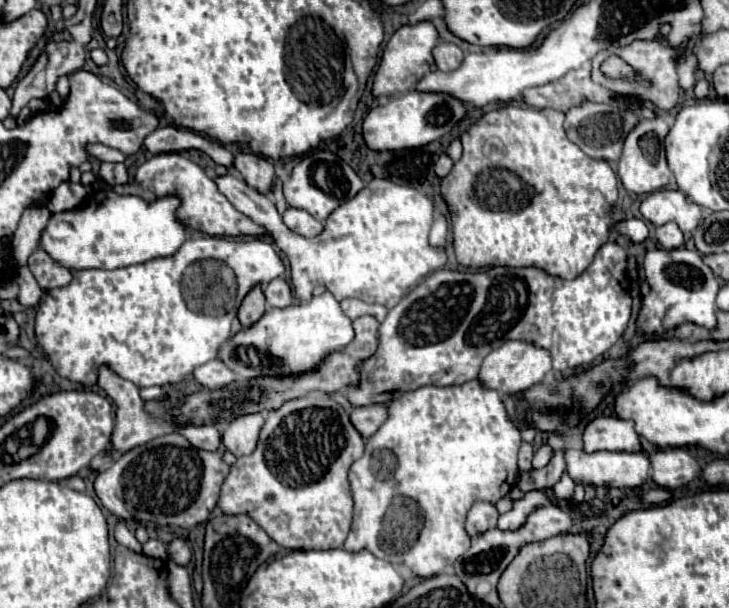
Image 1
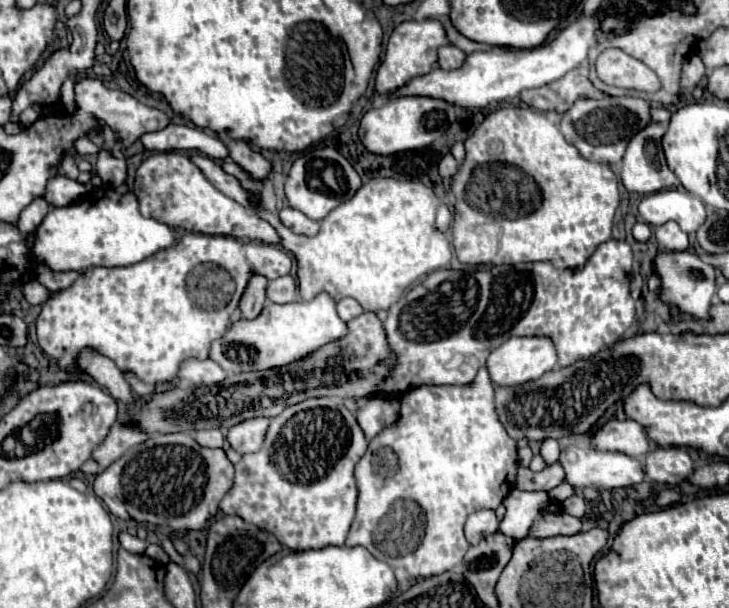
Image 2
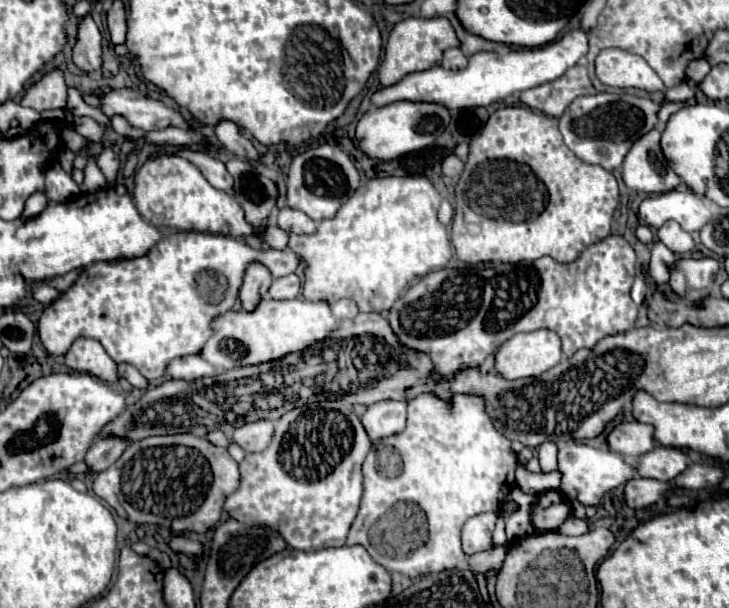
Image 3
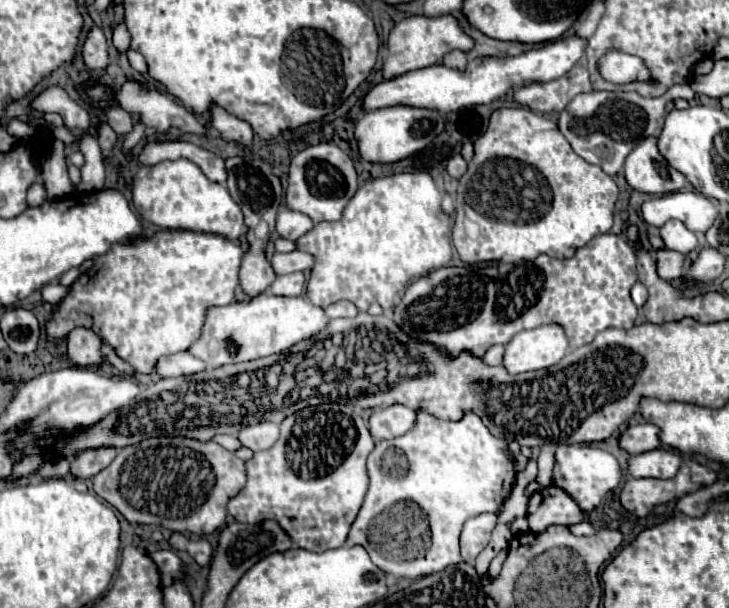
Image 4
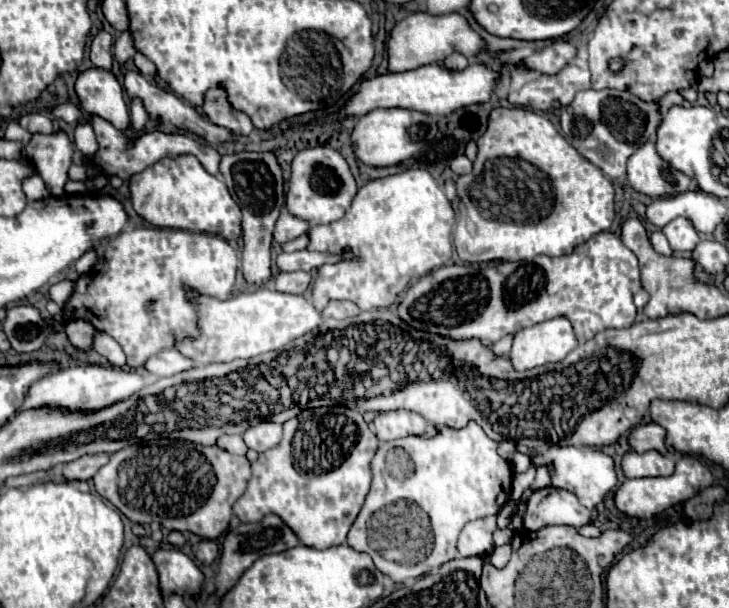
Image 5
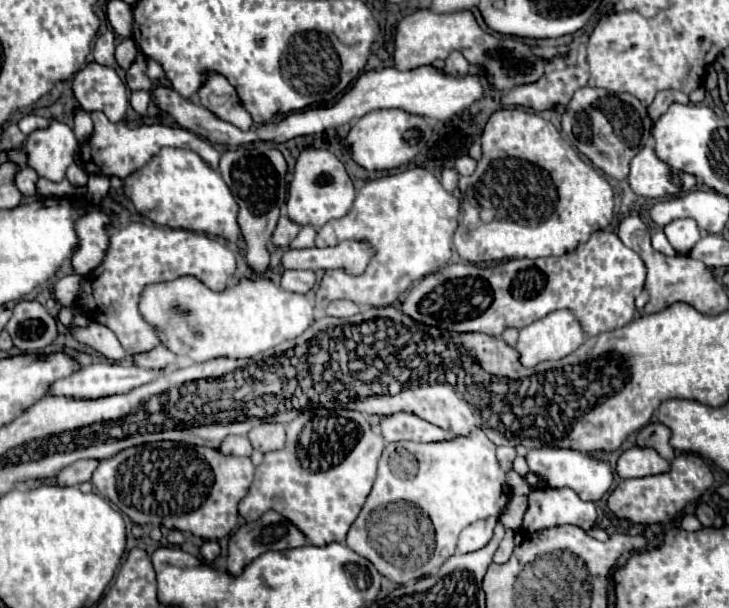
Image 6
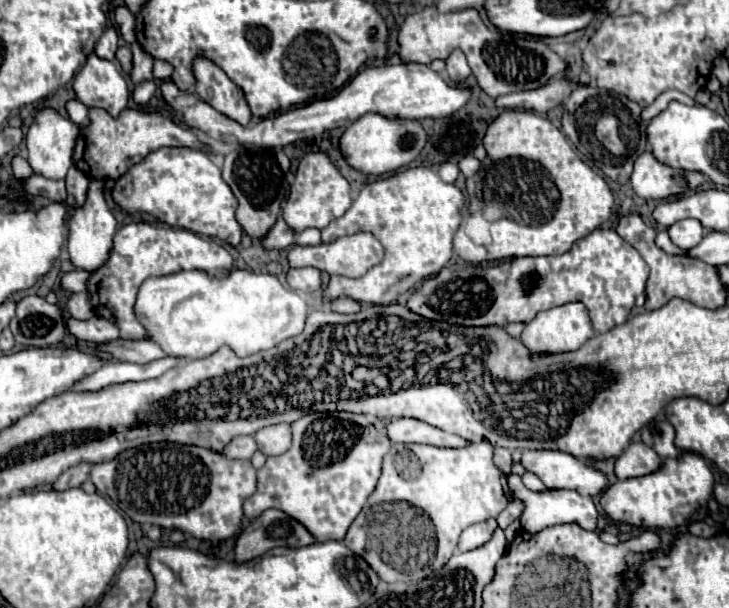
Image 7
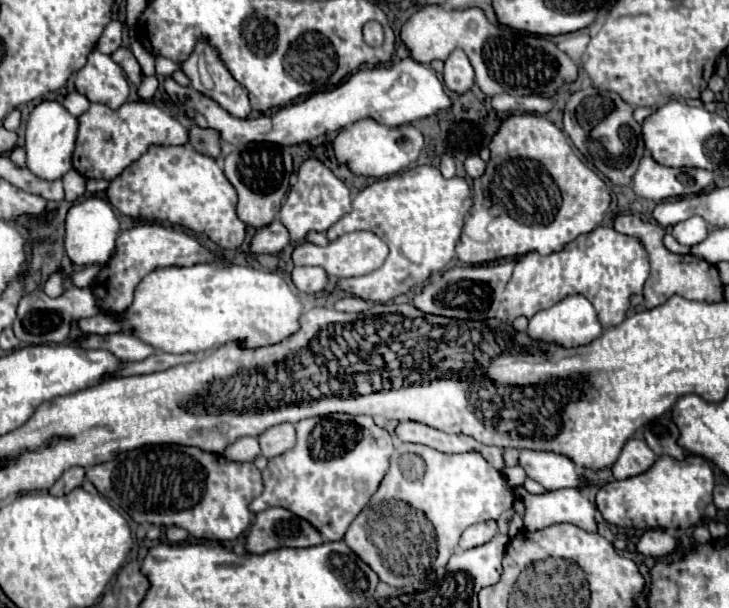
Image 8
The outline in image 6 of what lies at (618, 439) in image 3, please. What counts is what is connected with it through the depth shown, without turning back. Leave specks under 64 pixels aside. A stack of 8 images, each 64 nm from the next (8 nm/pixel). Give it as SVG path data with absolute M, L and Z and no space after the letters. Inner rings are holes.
M650 422L636 434L636 446L654 448L662 458L672 460L674 458L674 450L668 444L668 438L670 438L670 430L664 424Z

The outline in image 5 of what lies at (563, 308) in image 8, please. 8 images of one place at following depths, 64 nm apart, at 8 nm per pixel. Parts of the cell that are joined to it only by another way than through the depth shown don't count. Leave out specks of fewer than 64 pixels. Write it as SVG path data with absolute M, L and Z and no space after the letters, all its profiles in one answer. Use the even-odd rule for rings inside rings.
M552 318L520 330L514 336L508 356L514 370L522 372L548 362L560 362L576 346L578 342L570 322L566 318Z

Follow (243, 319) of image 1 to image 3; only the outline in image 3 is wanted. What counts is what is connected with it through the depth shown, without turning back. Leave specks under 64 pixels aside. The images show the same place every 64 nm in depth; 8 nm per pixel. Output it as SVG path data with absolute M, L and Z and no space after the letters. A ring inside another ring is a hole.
M252 262L252 266L248 266L248 270L246 270L244 284L240 288L242 308L248 312L256 310L260 300L268 294L270 284L272 284L272 276L270 276L268 268L260 266L258 262Z

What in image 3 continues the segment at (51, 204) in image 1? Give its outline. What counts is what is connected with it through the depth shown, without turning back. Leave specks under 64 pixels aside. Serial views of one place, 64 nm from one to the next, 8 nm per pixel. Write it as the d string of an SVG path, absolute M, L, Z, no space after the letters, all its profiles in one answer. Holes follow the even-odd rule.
M54 162L48 170L46 170L46 198L50 202L62 204L66 202L70 196L80 194L80 186L72 180L70 174L66 174L58 162Z

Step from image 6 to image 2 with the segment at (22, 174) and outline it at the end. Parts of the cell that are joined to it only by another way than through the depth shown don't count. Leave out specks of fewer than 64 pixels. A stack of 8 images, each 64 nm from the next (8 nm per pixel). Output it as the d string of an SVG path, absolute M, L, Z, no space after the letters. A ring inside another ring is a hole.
M38 198L36 202L32 202L30 206L26 206L22 210L20 220L18 220L18 230L26 238L26 246L28 248L32 248L34 238L36 238L36 230L42 224L46 214L48 214L48 204L46 204L44 198Z

